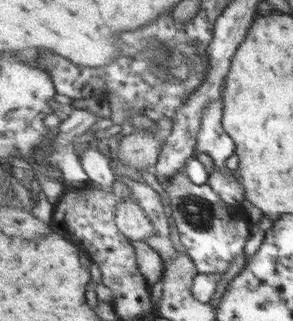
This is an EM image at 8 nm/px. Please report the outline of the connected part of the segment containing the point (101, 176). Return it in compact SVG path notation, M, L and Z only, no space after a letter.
M97 147L88 148L79 160L90 181L97 183L100 189L106 191L112 189L112 184L117 178L107 155Z

